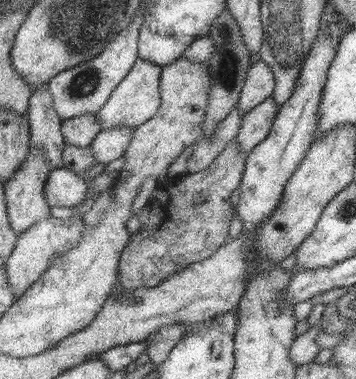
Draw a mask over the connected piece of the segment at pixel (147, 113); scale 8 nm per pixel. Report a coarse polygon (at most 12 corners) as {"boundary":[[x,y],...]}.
{"boundary":[[137,57],[95,114],[134,129],[158,110],[161,66]]}

